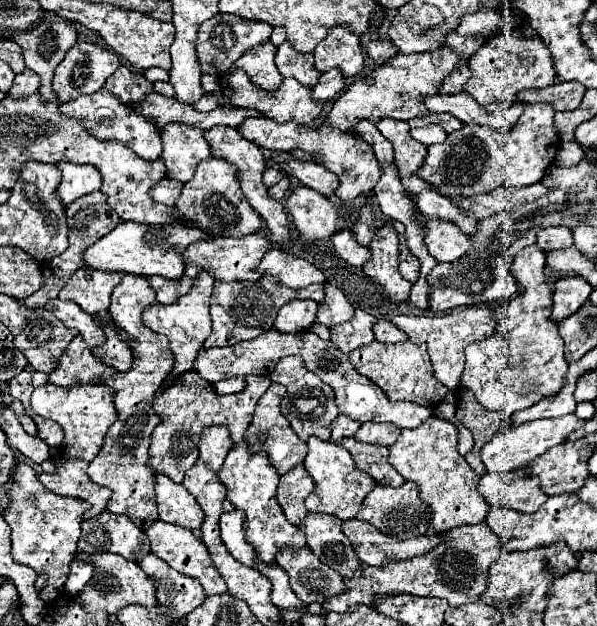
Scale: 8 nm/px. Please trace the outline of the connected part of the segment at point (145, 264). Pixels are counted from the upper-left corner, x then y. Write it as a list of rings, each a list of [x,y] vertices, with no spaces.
[[[133,221],[119,223],[111,233],[101,237],[97,243],[83,251],[85,267],[97,271],[119,271],[119,273],[135,273],[135,275],[161,275],[167,279],[179,279],[183,275],[183,249],[193,241],[209,237],[201,229],[189,223],[181,225],[141,225]]]

